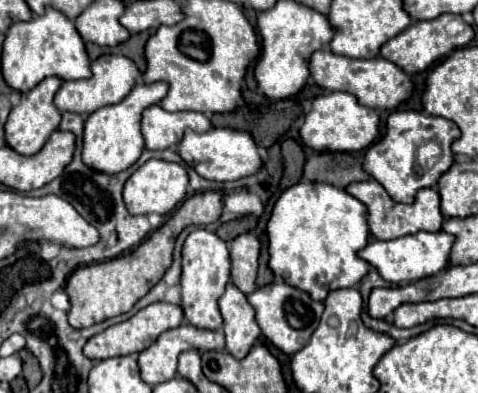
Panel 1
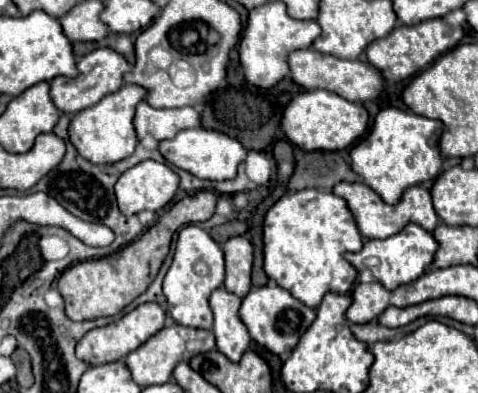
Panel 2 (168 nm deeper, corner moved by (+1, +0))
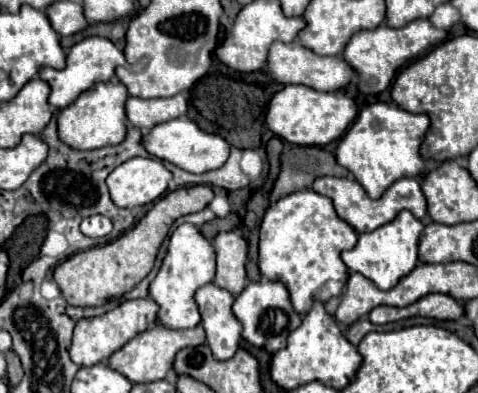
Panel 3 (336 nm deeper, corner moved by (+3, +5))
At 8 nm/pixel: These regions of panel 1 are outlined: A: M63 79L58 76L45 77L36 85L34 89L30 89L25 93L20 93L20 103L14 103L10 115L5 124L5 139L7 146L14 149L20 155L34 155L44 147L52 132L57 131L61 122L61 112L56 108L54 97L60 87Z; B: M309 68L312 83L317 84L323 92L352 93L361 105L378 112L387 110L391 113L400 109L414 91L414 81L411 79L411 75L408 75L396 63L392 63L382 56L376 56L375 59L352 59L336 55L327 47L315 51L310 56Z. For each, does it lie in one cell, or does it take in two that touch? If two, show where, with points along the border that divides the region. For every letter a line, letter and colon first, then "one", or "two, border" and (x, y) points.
A: one
B: one

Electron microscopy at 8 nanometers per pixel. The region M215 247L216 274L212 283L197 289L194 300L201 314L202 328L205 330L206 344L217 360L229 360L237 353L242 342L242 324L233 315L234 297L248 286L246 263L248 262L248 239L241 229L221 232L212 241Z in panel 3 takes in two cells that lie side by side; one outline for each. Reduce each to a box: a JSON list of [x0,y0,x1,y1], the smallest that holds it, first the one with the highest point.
[[212,229,249,297],[194,283,242,360]]

